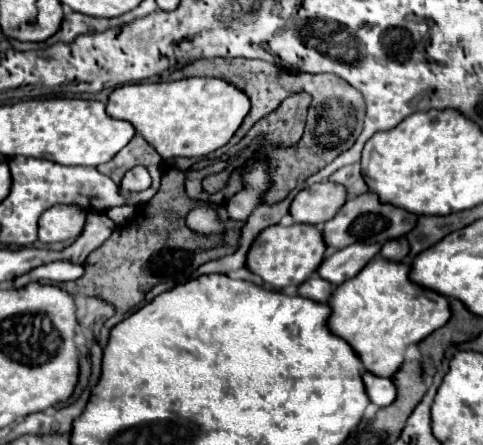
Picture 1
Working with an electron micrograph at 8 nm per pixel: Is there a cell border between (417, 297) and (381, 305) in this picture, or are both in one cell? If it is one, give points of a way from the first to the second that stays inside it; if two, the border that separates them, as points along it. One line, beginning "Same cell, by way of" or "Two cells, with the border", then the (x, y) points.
Same cell, by way of (401, 302)

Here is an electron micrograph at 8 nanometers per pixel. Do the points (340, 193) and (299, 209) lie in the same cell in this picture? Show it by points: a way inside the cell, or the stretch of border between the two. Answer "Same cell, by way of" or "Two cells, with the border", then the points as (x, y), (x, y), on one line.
Same cell, by way of (320, 202)

